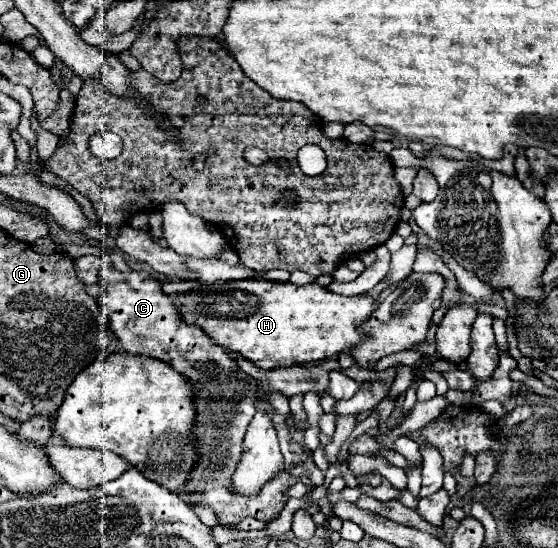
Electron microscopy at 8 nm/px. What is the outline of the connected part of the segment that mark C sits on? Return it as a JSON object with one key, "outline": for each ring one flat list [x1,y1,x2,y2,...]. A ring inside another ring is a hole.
{"outline":[[104,268,100,276,104,294,97,297,97,302,108,308,110,328,118,336,122,348,128,354,150,356,170,364,192,384,192,404,196,410,192,424,196,464,190,470,188,482,180,490,182,498,190,506,212,508,220,526,228,530,234,530,234,526,246,516,262,522,276,520,288,500,286,490,300,482,298,476,292,476,288,470,280,470,262,486,256,496,240,496,232,490,232,472,238,468,242,458,246,426,256,412,256,392,260,388,258,380,242,372,230,354,212,342,206,332,202,332,202,328,184,324,176,306,170,302,168,294,162,292,160,282,152,274,144,270,122,274,116,268]]}

